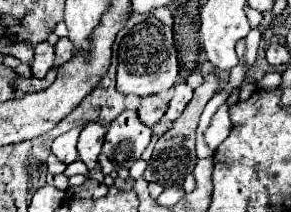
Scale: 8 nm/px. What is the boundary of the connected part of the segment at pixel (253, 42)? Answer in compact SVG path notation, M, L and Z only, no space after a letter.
M252 28L250 34L246 36L246 50L244 50L244 68L246 70L254 64L256 56L258 56L258 40L260 38L262 38L262 32L256 28Z

